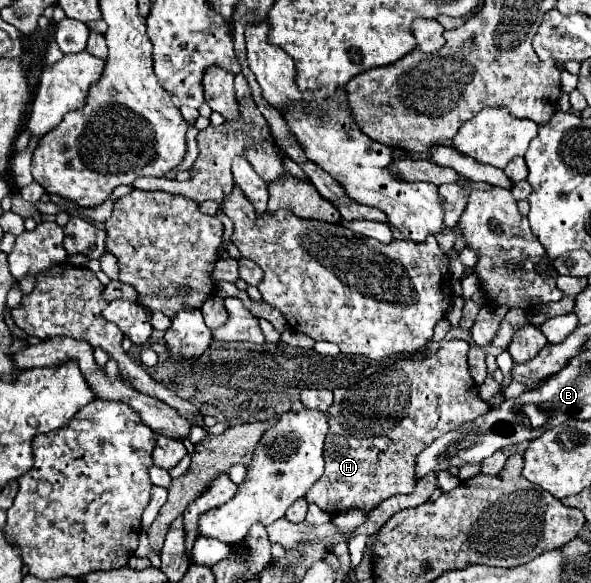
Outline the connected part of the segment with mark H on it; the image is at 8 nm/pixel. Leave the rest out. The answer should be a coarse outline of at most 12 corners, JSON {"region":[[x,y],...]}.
{"region":[[467,342],[333,390],[329,514],[411,494],[417,456],[489,410]]}

